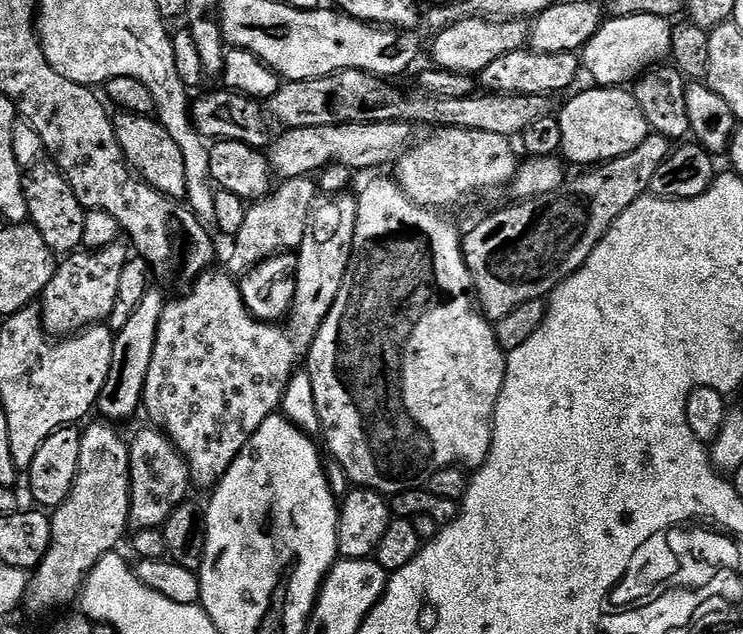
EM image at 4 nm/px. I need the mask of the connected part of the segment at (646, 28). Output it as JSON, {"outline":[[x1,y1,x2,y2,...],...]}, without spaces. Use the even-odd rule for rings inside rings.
{"outline":[[617,16,605,19,582,49,582,64,602,88,628,86,649,68,669,59,672,50,672,24,653,16]]}

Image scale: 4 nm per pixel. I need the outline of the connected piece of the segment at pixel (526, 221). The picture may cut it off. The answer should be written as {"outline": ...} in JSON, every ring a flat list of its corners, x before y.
{"outline":[[650,134,638,150,593,167,577,180,569,179,564,187,550,194,520,200,513,208,504,208,474,225,468,233,465,231,464,261,472,275,480,311,495,322,506,318,522,302,551,296,563,280,575,274,586,258,590,258,622,210,651,189,658,166,673,151,673,141]]}

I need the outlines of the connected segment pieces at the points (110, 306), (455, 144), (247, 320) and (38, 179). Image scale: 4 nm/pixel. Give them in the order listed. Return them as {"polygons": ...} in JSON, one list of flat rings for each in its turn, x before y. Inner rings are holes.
{"polygons":[[[117,242,105,248,80,250,61,259,54,278,50,278,38,300,45,333,52,338,67,338,107,321,114,310,114,298,118,298,122,266,129,258,129,245]],[[465,128,437,129,430,138,420,141,408,149,394,166,394,179,411,201,416,205,443,208,462,198,499,188,500,183,511,181,516,175,518,159,511,146,511,139,489,131,466,130]],[[341,194,317,203,312,219,308,221,306,254,300,256,300,271,296,273,296,296,286,325,280,322,255,320,240,293,239,283,227,271,209,270,196,277,195,284,185,296,169,299,162,310,162,322,158,322,158,338,154,338,154,358,150,358,150,374,146,374,143,411,153,425,165,432,172,444,184,455,188,464,191,483,205,490,215,488,216,483,230,470,234,458,246,446,246,442,266,422,277,415,284,402,284,391,297,371,296,359,307,357,314,338,324,319,330,314,340,293,340,287,349,279,352,263,352,247,356,233,356,202,352,194]],[[41,162,27,169,22,179,28,220,36,227,38,234,42,234,46,246,50,246,52,253,60,258,75,253,84,243,88,212,78,202,78,198,74,198,70,182,51,162]]]}

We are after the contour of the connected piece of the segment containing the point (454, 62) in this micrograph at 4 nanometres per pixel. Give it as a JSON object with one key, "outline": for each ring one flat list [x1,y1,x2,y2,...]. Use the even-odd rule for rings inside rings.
{"outline":[[469,18,450,24,447,28,435,33,436,41,432,44,431,62,437,69,450,72,478,74,494,62,514,50,525,47,530,40,530,28,523,19,518,20,485,20],[525,24,525,25,524,25]]}

